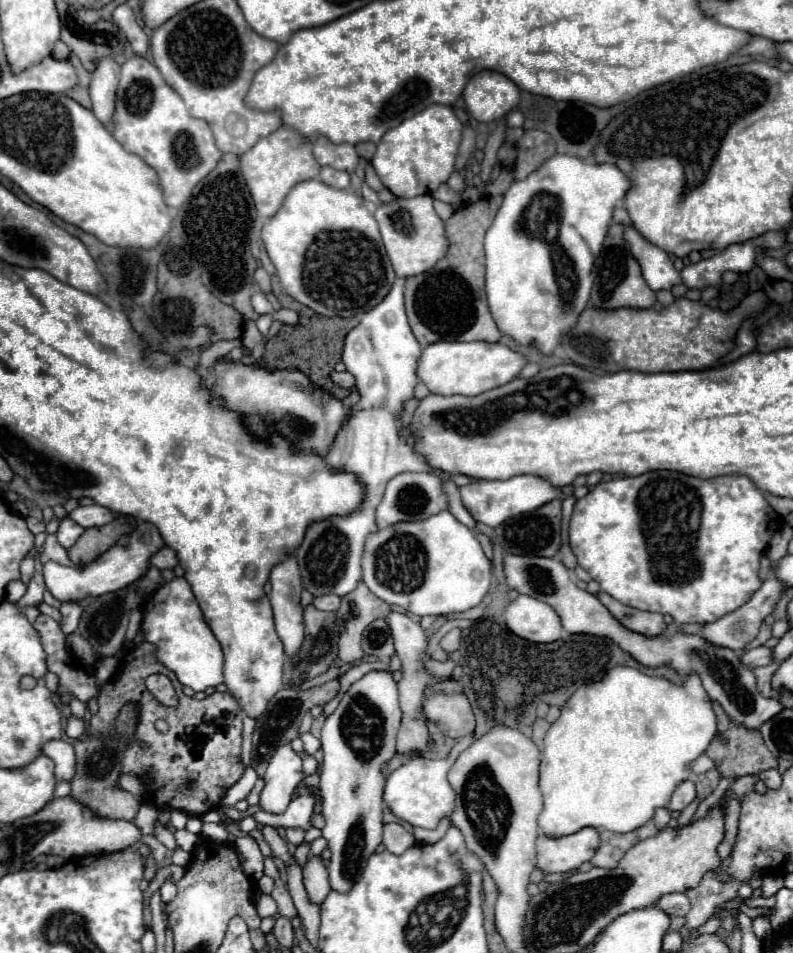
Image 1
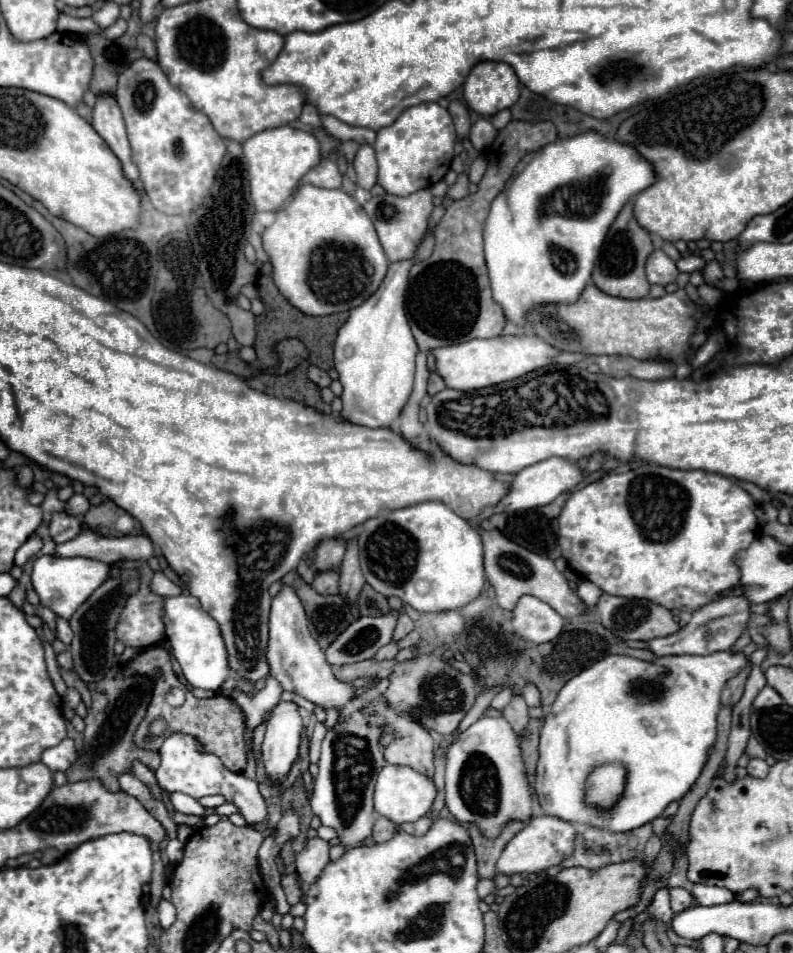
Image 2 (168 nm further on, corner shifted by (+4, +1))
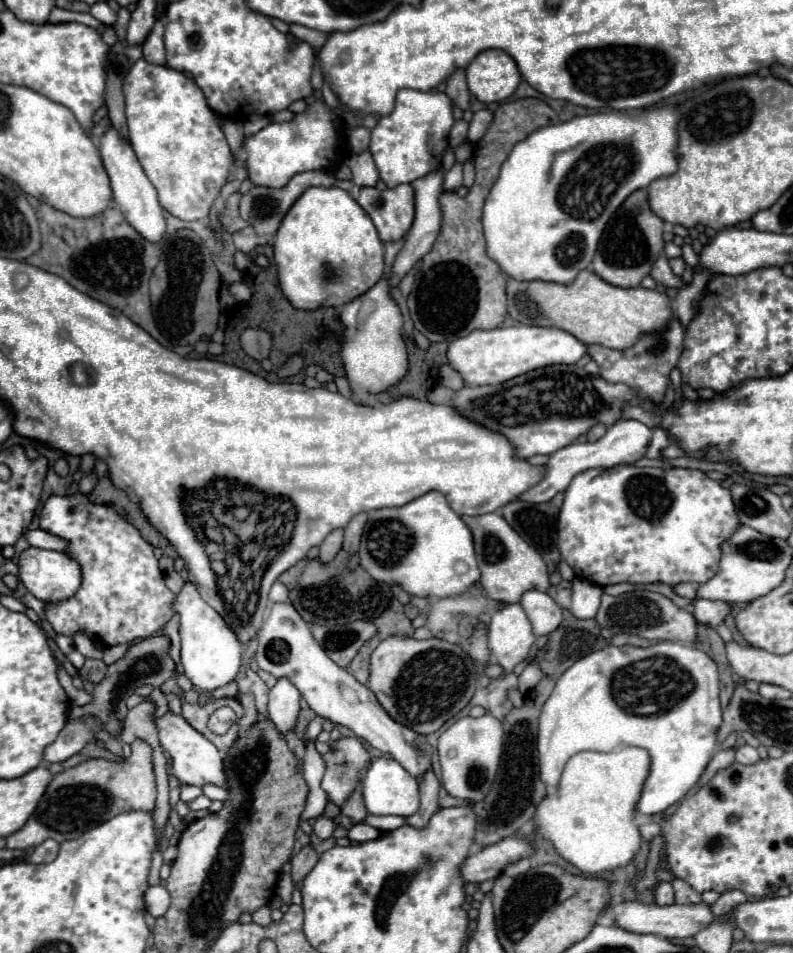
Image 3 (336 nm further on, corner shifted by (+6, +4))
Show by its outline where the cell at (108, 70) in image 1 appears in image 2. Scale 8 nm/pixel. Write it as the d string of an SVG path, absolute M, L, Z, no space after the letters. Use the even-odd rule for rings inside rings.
M98 94L94 104L94 130L106 140L106 144L112 148L112 152L120 158L126 178L134 182L136 188L142 190L142 182L138 178L138 168L134 166L130 158L130 144L126 138L126 128L122 122L122 110L118 110L118 102L114 94Z

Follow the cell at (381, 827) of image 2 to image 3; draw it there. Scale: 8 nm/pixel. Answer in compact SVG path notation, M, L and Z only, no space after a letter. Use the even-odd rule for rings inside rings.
M358 823L358 825L354 825L348 831L348 839L356 841L356 843L360 843L360 841L372 841L372 839L378 839L378 837L380 837L378 829L374 829L374 827L366 825L366 823Z

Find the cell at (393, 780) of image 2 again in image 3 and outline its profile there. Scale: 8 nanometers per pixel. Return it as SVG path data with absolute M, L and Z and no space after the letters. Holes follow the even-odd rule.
M378 757L372 759L362 777L362 799L370 815L400 815L408 817L418 811L418 781L394 759Z

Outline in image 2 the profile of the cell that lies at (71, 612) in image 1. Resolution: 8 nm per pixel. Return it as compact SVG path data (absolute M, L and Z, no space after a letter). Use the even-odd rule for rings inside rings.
M56 618L56 636L58 636L64 644L70 644L70 642L72 642L72 630L70 630L68 620Z

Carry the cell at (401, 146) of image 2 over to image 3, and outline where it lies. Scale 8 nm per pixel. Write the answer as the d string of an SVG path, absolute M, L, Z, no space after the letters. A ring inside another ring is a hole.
M402 89L396 97L394 111L378 119L372 129L370 155L378 167L380 179L388 187L396 187L400 183L412 183L414 179L426 175L436 169L440 163L440 153L446 147L446 135L454 125L452 117L452 101L446 93L422 93L412 89Z

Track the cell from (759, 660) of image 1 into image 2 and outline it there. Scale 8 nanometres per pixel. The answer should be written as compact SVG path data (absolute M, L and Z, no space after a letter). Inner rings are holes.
M744 652L666 656L658 658L658 664L630 656L606 656L570 678L558 692L540 730L540 758L534 790L542 812L562 818L564 822L582 822L610 832L628 832L658 818L670 802L680 800L698 780L708 760L708 750L716 740L720 692L746 664L748 656ZM604 764L622 764L626 768L624 792L610 810L586 804L586 778L590 770Z

